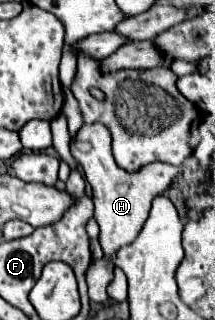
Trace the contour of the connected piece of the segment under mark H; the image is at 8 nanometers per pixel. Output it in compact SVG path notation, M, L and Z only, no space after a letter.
M83 124L83 128L79 130L79 136L77 136L75 140L71 140L71 154L73 154L73 158L81 164L83 172L85 172L85 178L87 178L87 182L89 182L91 188L93 188L95 220L97 220L97 224L99 224L99 228L101 228L99 242L101 242L103 252L105 252L103 260L95 260L95 262L91 264L91 268L87 270L89 298L91 298L93 302L105 302L105 300L107 300L107 286L109 286L109 282L111 282L111 270L109 270L109 266L113 264L113 260L111 260L113 252L115 252L117 248L121 248L123 244L129 244L129 242L137 236L137 232L139 232L139 228L143 226L143 220L147 218L147 212L149 212L149 208L151 208L151 200L153 200L155 196L159 196L159 194L171 184L173 178L177 178L180 174L184 173L187 168L189 169L189 167L186 164L173 166L162 162L155 162L155 164L149 164L147 168L143 168L143 170L139 170L139 172L131 172L131 174L129 174L129 172L123 172L123 170L119 170L119 166L115 164L115 158L111 156L111 136L107 136L107 128L103 128L103 124Z

